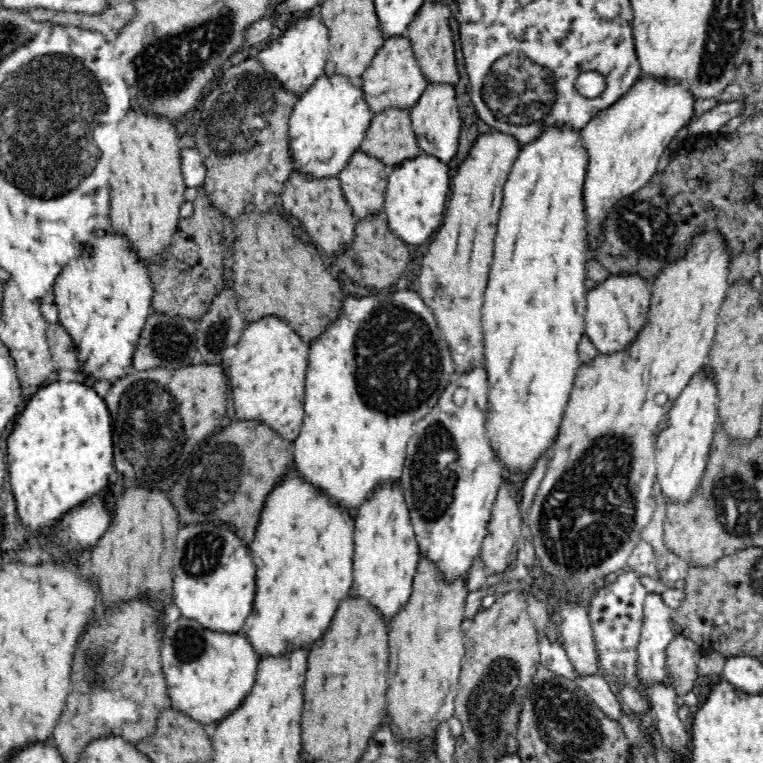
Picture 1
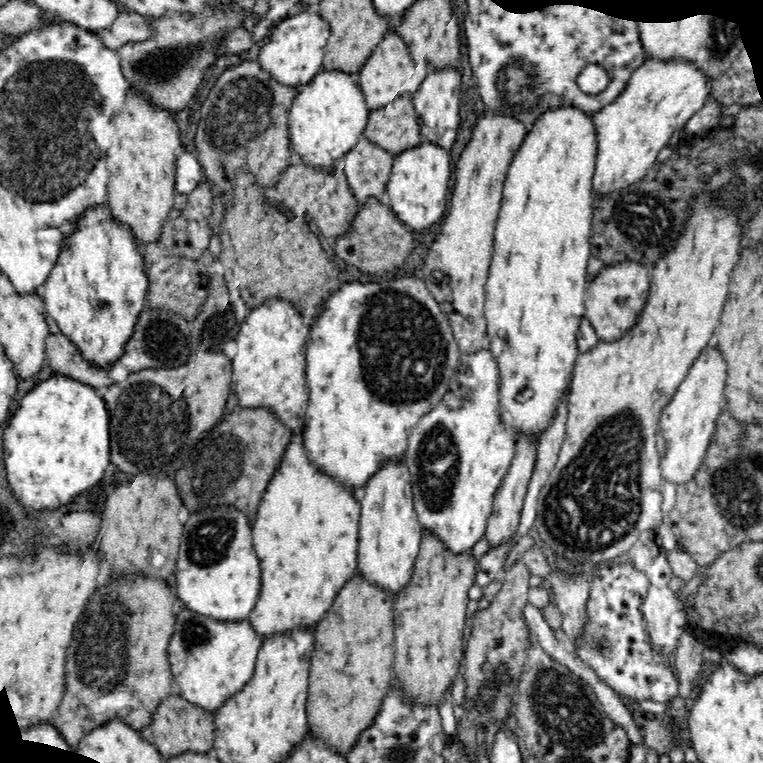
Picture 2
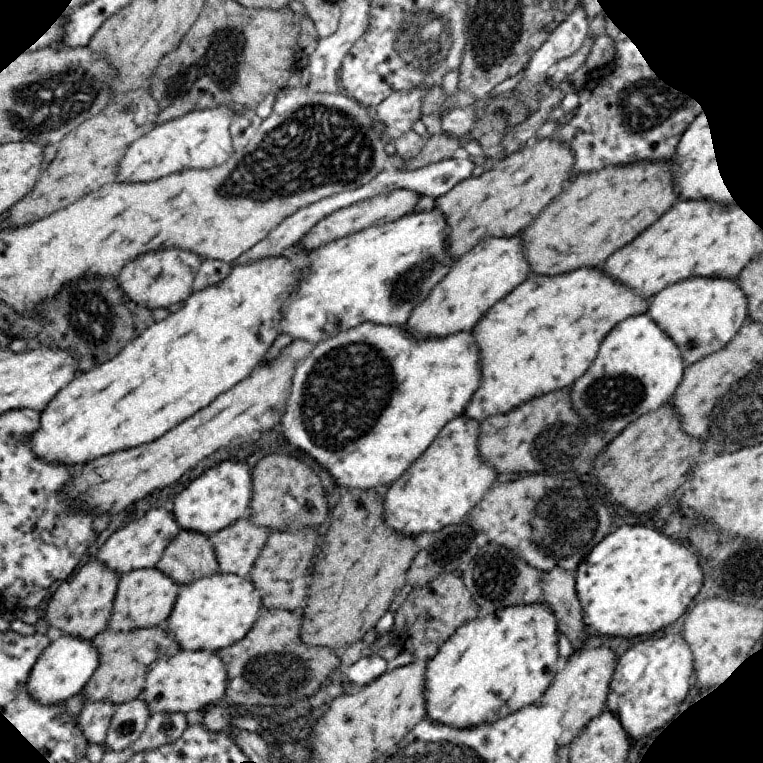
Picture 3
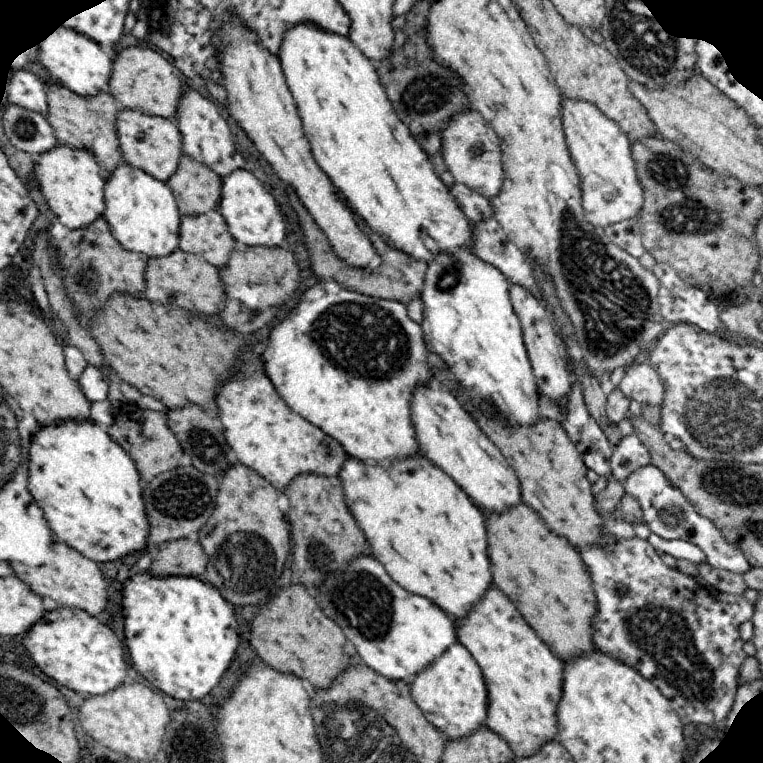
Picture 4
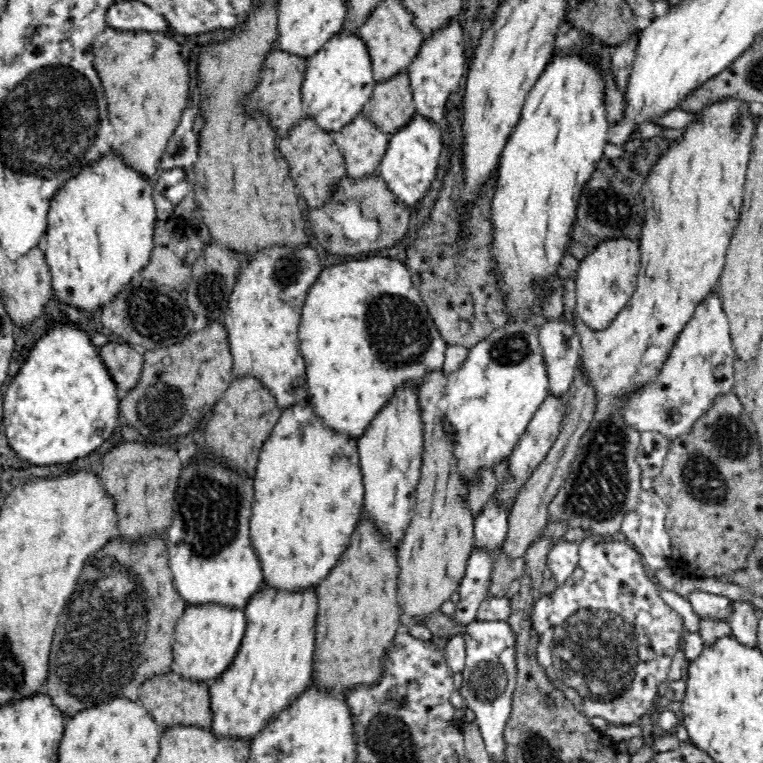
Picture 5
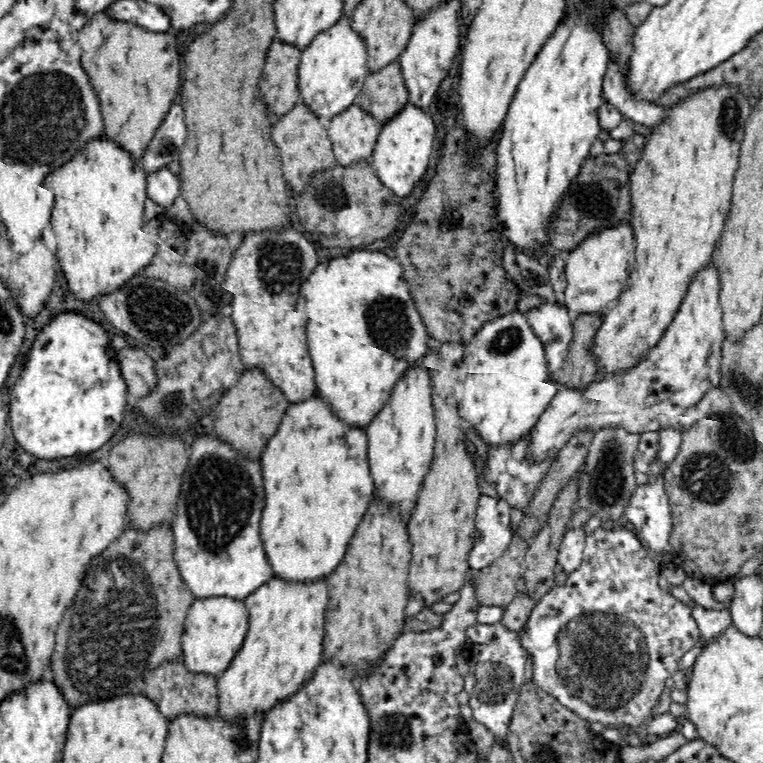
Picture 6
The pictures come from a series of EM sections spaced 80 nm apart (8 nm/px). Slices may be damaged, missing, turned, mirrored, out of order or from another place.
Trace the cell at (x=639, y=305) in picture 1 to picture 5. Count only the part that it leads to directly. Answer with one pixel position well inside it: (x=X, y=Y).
(x=606, y=278)

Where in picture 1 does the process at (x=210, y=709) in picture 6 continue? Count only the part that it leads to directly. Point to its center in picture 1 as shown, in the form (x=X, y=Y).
(x=178, y=740)

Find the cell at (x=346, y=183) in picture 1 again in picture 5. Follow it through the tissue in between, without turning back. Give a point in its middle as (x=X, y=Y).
(x=362, y=143)

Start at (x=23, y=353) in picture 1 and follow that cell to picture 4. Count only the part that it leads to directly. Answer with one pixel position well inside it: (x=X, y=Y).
(x=71, y=578)

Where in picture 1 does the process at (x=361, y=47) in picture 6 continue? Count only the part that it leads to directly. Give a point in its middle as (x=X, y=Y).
(x=329, y=122)

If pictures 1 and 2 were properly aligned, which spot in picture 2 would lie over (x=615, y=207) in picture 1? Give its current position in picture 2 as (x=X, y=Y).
(x=619, y=202)

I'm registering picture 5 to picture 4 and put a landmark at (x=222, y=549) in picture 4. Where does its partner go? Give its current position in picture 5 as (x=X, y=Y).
(x=150, y=384)

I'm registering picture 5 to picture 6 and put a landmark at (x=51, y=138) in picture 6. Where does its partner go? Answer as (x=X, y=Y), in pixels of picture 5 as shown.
(x=58, y=141)

